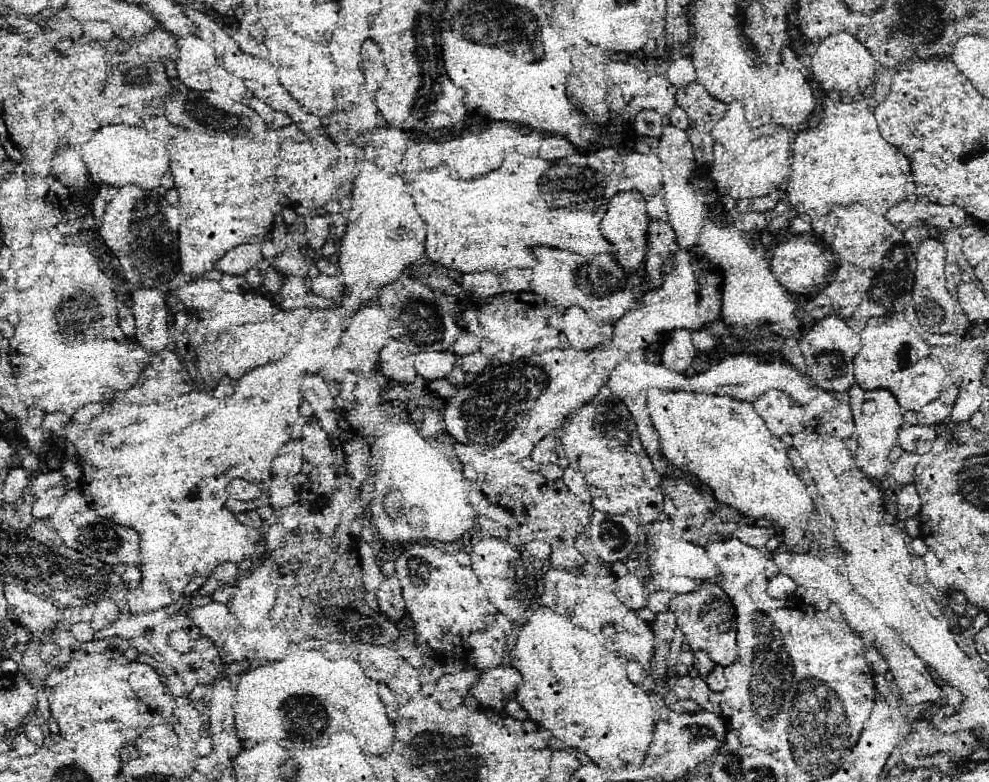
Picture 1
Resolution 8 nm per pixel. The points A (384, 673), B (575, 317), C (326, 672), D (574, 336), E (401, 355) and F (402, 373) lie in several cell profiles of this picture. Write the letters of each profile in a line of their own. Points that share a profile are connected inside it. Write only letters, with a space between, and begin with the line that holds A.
A
B D
C
E F

